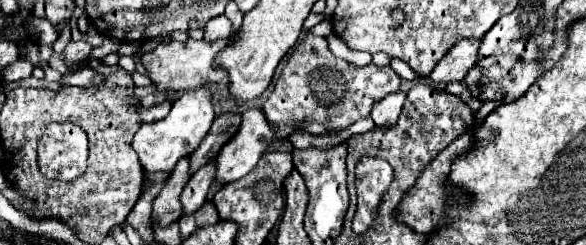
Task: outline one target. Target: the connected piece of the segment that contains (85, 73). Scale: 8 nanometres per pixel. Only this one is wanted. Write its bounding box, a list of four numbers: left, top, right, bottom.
[60,68,106,86]

